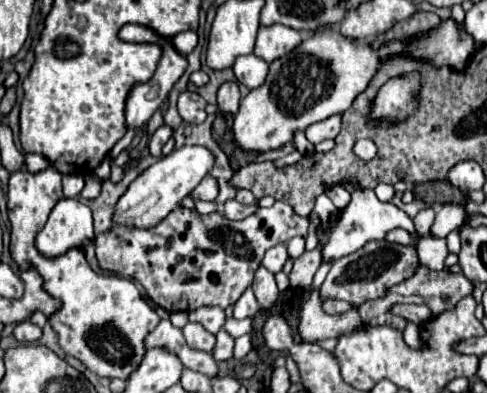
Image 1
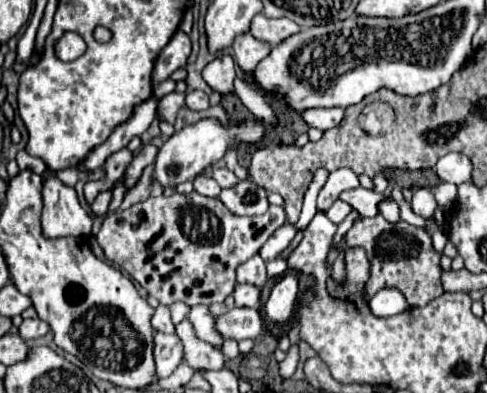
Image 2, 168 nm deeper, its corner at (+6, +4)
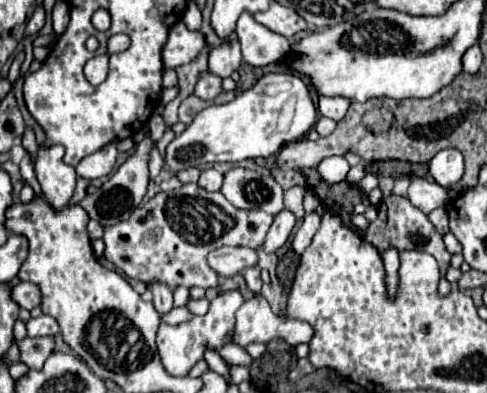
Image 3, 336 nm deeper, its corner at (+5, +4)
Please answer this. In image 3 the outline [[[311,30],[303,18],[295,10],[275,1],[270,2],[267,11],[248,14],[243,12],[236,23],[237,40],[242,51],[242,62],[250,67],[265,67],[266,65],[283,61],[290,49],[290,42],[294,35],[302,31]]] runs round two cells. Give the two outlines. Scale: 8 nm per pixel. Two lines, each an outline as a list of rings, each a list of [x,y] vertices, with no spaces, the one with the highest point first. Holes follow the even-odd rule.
[[[275,1],[270,2],[267,11],[255,12],[253,18],[257,23],[264,25],[267,29],[282,35],[282,37],[290,41],[299,32],[311,30],[306,21],[296,14],[295,10],[279,5]]]
[[[243,12],[236,23],[237,40],[242,51],[242,62],[250,67],[283,61],[290,49],[290,40],[255,21],[253,14]]]

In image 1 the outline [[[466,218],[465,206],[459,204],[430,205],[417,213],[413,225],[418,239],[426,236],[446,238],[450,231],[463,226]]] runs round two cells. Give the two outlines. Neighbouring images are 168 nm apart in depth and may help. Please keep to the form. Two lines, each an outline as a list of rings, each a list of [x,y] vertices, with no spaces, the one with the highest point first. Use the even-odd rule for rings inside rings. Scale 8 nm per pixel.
[[[459,204],[436,205],[437,211],[430,236],[446,238],[450,231],[466,223],[465,206]]]
[[[430,205],[423,211],[420,211],[420,213],[417,213],[416,217],[414,217],[413,225],[418,239],[430,236],[430,230],[432,228],[432,224],[434,223],[436,211],[436,205]]]

